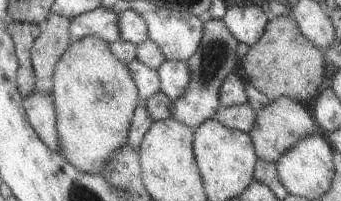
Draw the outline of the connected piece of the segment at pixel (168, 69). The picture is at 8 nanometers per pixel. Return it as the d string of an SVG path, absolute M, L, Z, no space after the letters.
M163 61L155 70L159 82L159 91L174 101L190 82L190 74L186 62Z

